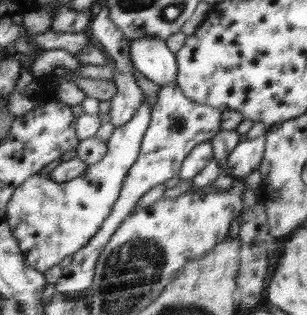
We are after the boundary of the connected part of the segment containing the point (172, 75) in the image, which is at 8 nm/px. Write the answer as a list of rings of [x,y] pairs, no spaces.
[[[144,36],[131,40],[130,58],[133,67],[158,86],[176,83],[176,55],[168,49],[166,41],[158,36]]]

